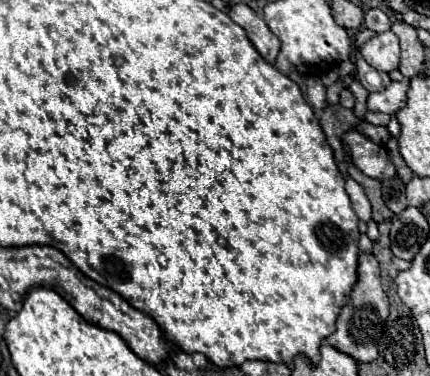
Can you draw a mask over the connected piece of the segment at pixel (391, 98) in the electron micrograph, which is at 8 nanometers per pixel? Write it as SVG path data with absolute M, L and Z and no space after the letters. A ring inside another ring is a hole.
M408 80L390 82L390 86L386 86L382 92L370 92L366 106L370 112L396 114L406 104L406 90L408 90Z

